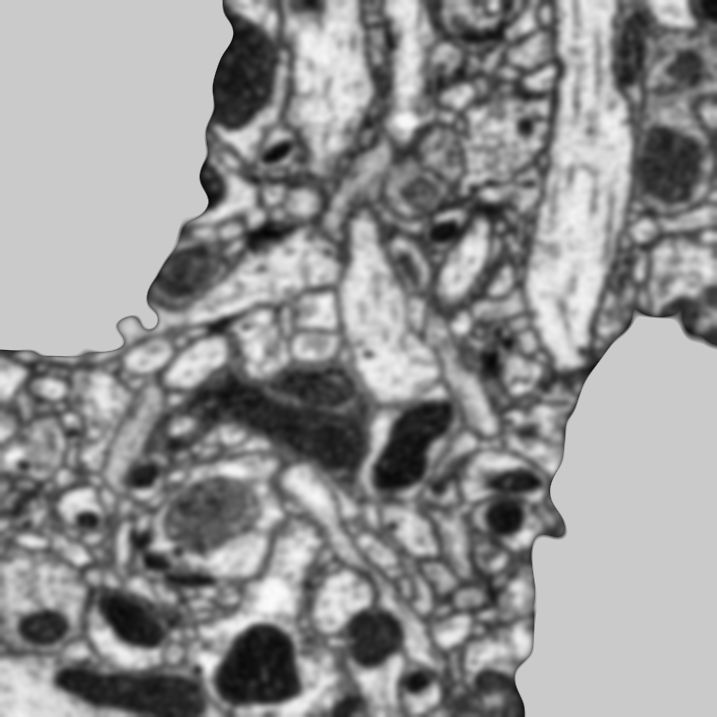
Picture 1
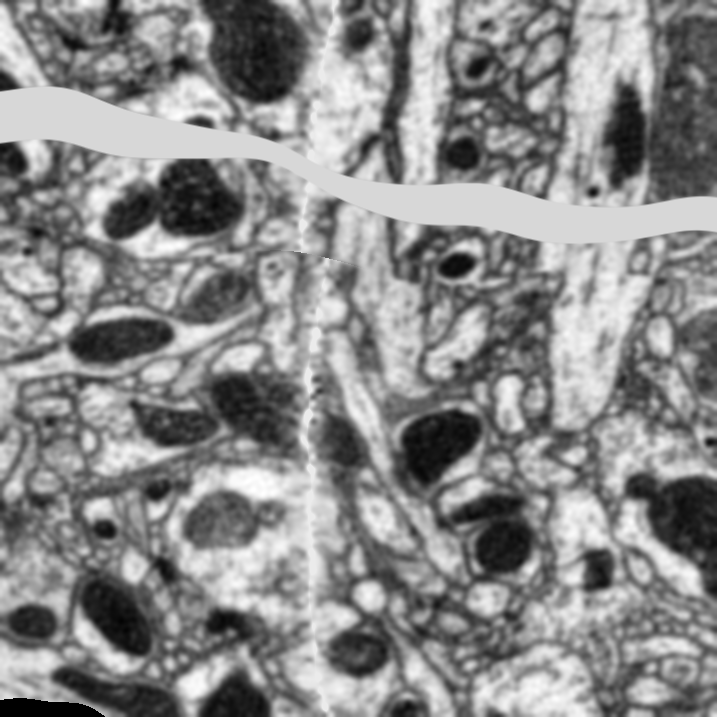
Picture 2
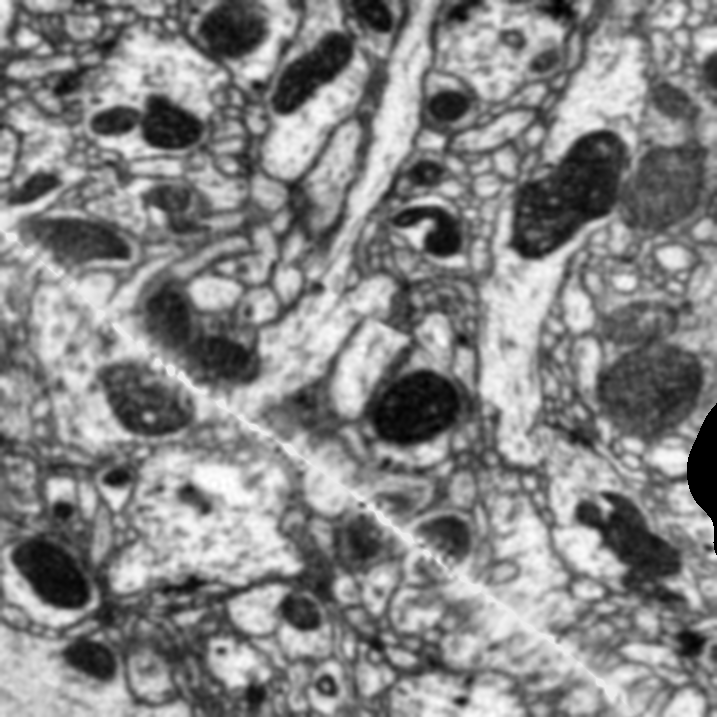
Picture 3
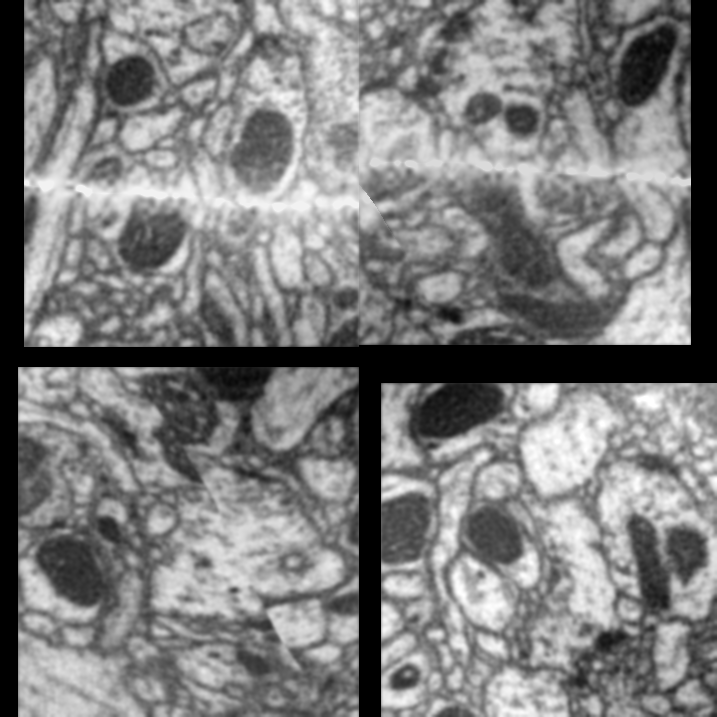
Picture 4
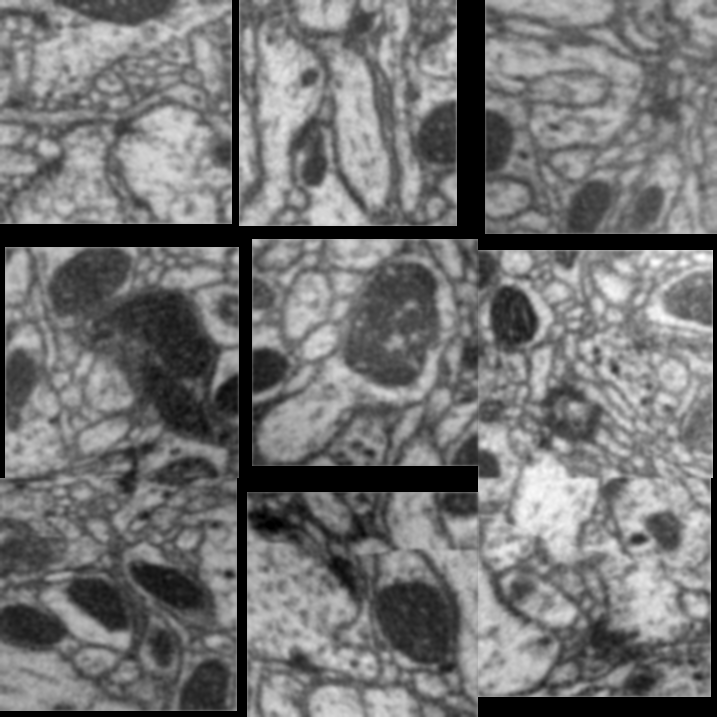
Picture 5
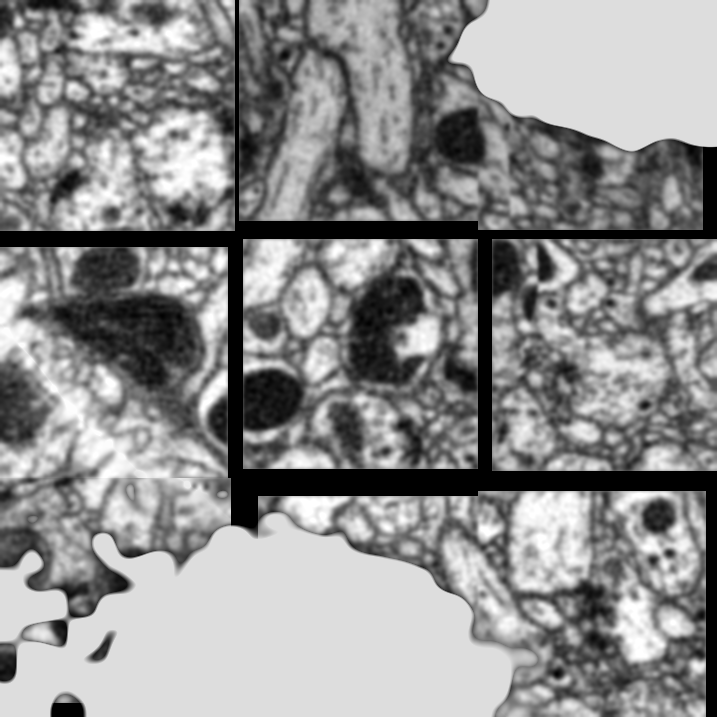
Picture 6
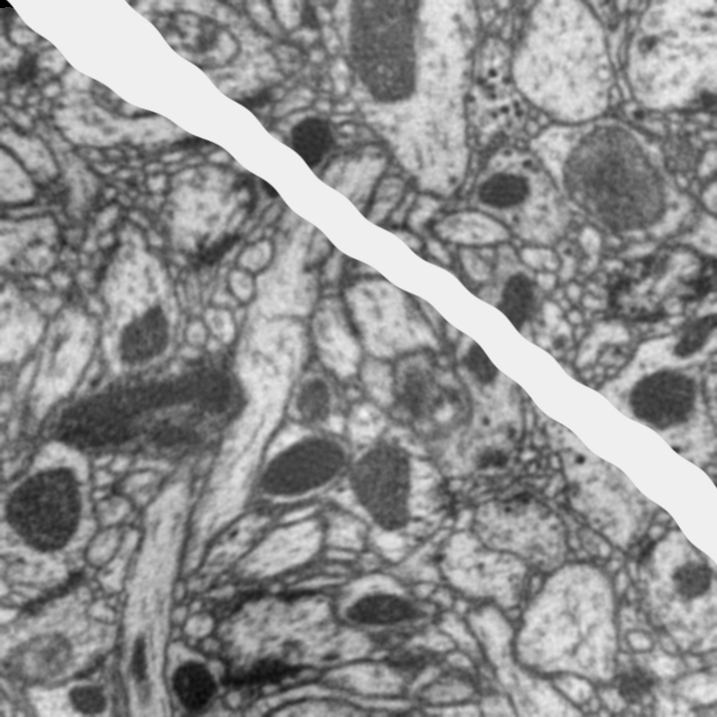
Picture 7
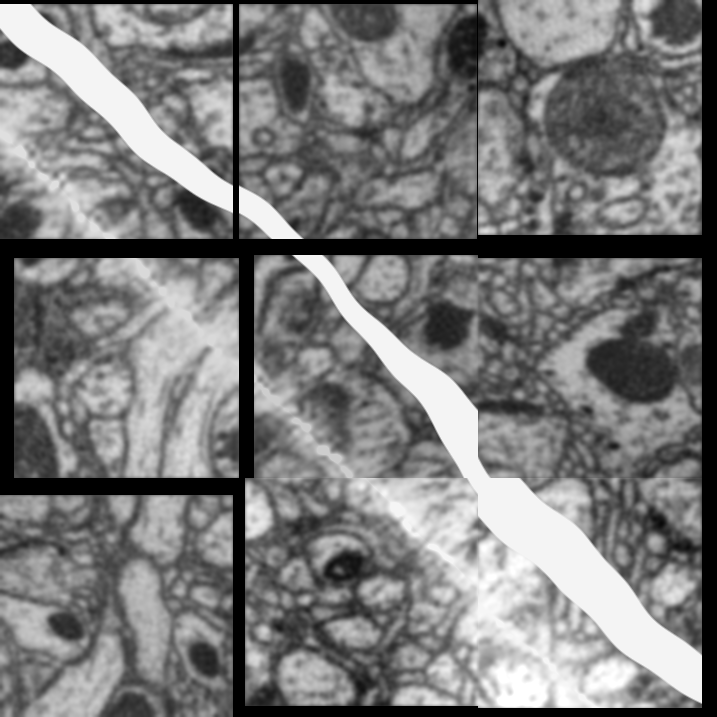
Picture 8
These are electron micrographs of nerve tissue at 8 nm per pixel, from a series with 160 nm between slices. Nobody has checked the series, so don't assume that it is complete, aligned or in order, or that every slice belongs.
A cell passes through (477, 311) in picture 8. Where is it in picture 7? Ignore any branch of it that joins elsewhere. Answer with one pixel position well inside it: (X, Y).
(496, 409)

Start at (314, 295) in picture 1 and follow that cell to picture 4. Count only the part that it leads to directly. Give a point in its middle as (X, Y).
(574, 248)

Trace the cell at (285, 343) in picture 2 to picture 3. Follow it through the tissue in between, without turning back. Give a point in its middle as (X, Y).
(222, 193)

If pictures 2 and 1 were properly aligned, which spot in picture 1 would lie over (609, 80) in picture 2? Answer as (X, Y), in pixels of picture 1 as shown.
(592, 100)

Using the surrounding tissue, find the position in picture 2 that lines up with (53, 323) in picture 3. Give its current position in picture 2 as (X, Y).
(97, 399)

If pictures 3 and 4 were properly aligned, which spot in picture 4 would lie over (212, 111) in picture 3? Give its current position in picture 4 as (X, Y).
(560, 97)

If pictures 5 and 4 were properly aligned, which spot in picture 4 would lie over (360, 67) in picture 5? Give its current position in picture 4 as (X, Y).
(49, 5)

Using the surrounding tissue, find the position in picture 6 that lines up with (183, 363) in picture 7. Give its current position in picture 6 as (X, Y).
(144, 293)

